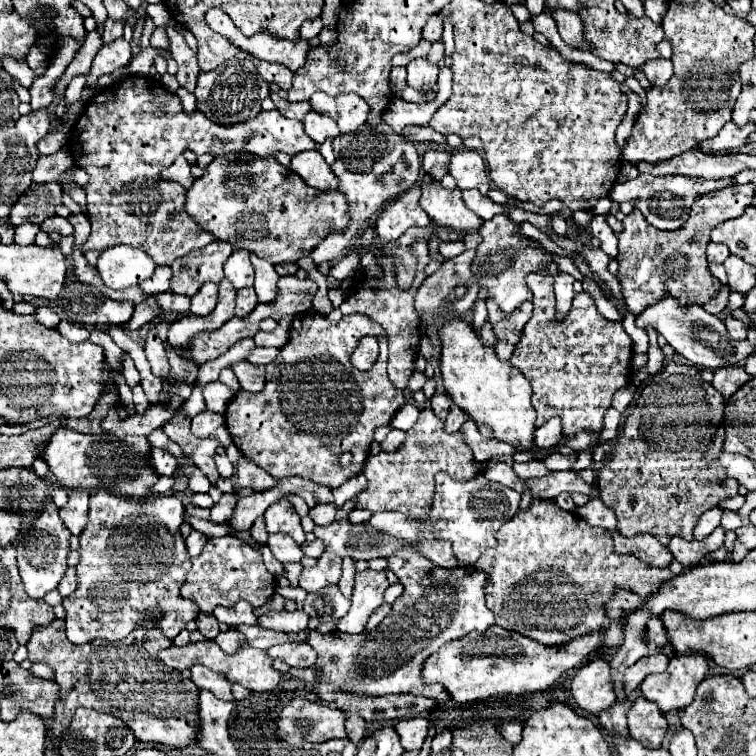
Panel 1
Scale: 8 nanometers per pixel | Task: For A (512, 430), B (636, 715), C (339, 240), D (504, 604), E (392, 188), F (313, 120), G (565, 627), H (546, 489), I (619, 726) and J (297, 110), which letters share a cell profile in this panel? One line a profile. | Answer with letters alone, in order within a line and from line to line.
A
B
C E
D G
F
H
I
J

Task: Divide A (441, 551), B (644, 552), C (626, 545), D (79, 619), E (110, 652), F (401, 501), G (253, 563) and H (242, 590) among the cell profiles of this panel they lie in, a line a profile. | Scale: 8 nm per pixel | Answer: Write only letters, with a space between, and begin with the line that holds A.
A
B C
D
E
F
G H

